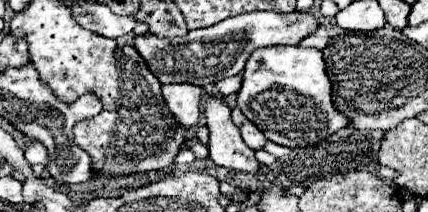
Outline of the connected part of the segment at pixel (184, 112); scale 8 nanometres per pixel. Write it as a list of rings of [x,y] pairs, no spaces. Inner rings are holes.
[[[183,83],[183,85],[163,85],[163,97],[169,111],[175,115],[185,131],[195,129],[201,117],[201,87]]]

